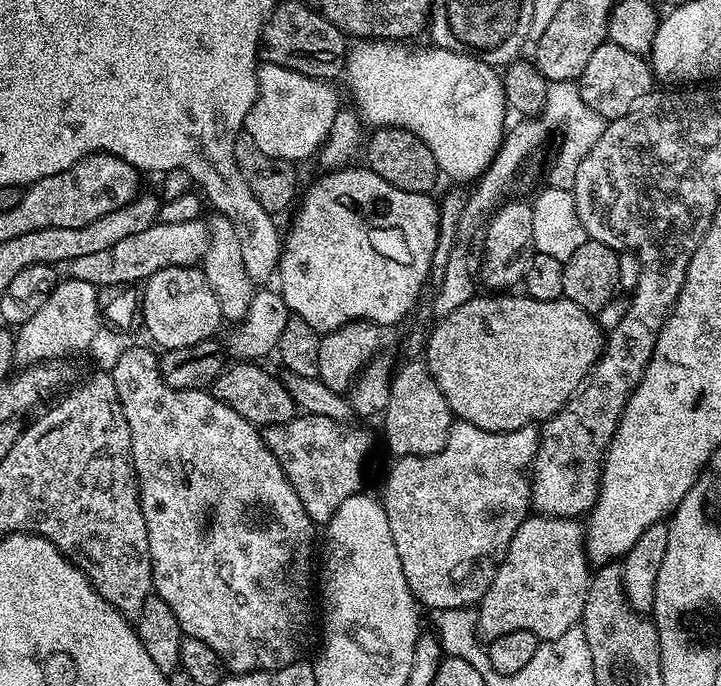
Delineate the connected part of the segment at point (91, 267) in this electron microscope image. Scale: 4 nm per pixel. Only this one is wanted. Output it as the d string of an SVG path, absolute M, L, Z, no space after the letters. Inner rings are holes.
M203 219L182 222L181 224L151 224L142 234L130 234L130 238L122 238L115 246L107 250L98 250L94 254L86 254L82 258L69 260L66 265L67 275L78 282L90 282L96 285L97 289L115 289L117 286L136 286L145 280L149 280L158 270L170 266L186 266L191 268L199 265L204 259L208 249L208 226Z

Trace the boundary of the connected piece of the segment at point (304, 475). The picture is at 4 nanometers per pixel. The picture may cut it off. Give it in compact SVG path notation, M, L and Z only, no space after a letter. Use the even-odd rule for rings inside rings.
M297 414L290 422L263 429L264 445L278 458L278 466L282 466L313 525L327 525L338 506L363 489L364 463L372 452L372 436L348 428L332 418Z

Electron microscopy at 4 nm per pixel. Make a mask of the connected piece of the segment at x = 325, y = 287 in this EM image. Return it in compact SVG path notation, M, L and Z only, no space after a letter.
M344 166L339 170L329 171L328 176L321 178L317 184L312 184L308 188L308 193L299 201L295 209L296 221L292 224L292 229L286 232L282 240L282 253L280 255L280 266L278 269L278 291L280 297L284 299L284 305L288 307L291 315L302 318L302 322L310 322L314 330L321 334L338 330L344 324L350 324L354 320L369 320L372 324L387 326L387 324L396 324L399 320L404 320L408 315L413 315L412 307L416 304L416 299L420 296L420 291L424 288L424 282L429 279L431 270L431 259L434 257L435 244L439 236L439 216L441 214L441 205L426 192L407 192L398 190L390 186L378 174L374 174L372 169L367 166L361 168L352 168L353 166Z

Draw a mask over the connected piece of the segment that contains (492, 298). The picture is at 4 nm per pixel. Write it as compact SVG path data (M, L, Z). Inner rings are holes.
M477 294L473 296L466 306L458 306L454 314L443 317L433 327L432 333L428 336L428 346L426 349L426 363L434 382L442 390L446 402L450 406L453 417L470 422L487 432L513 432L519 428L539 425L548 420L551 416L556 416L564 409L564 403L568 401L580 388L580 383L588 377L596 361L600 358L600 353L604 350L605 333L602 331L597 317L593 313L582 310L580 306L563 298L559 300L535 300L527 294L512 296L516 294Z

